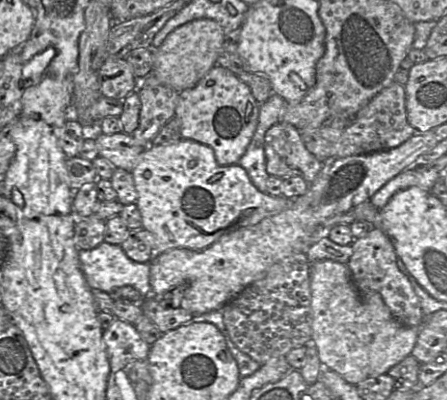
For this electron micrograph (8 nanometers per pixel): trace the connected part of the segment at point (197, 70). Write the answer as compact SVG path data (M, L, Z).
M197 19L183 24L167 35L162 44L153 49L152 73L157 80L178 93L193 88L216 65L217 57L227 40L221 26L210 19Z

